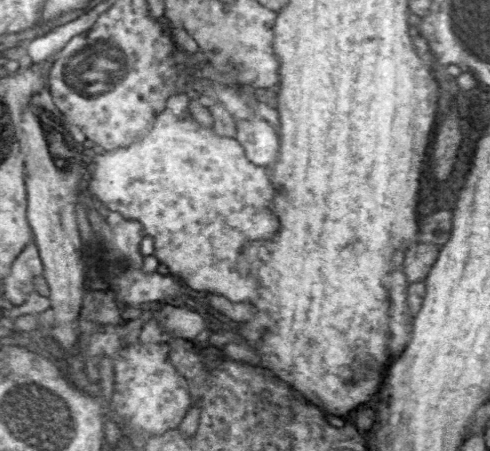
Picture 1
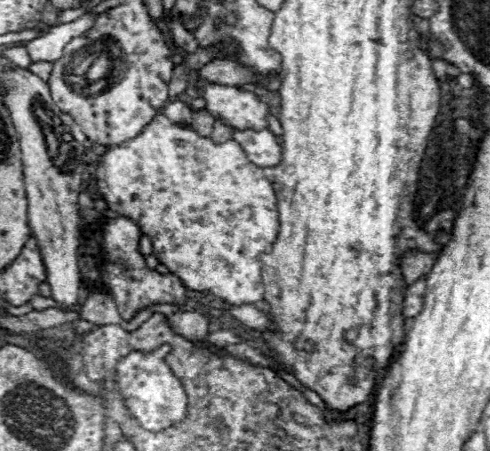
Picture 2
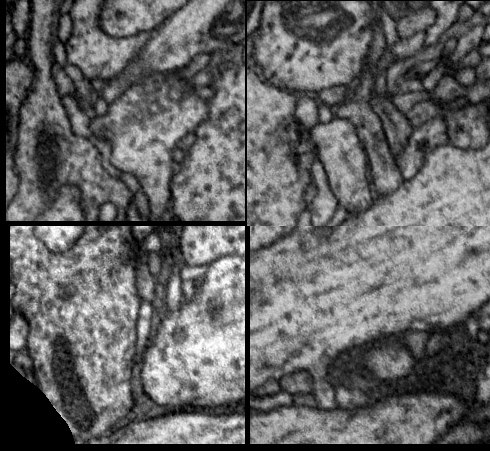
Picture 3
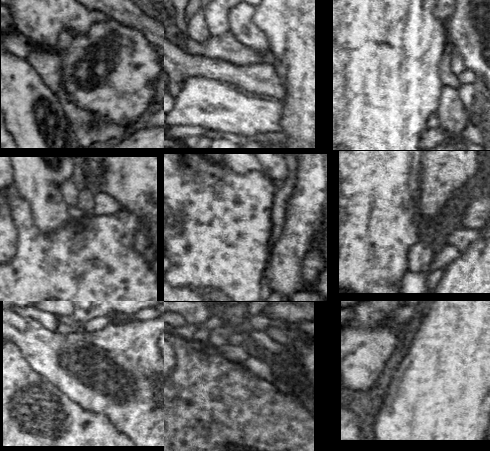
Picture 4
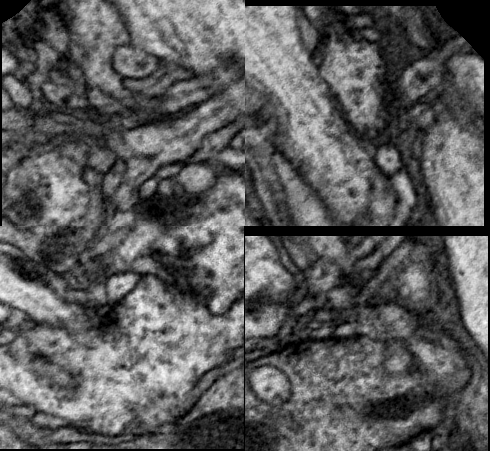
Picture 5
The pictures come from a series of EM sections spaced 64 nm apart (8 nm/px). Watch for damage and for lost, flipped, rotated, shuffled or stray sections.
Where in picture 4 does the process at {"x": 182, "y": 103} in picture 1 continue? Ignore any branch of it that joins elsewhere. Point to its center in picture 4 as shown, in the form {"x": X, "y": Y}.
{"x": 163, "y": 118}

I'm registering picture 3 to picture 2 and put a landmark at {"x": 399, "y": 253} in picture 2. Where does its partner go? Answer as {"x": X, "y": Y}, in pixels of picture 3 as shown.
{"x": 300, "y": 366}

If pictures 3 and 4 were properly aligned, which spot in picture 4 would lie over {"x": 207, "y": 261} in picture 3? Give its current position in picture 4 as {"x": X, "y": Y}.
{"x": 260, "y": 290}

